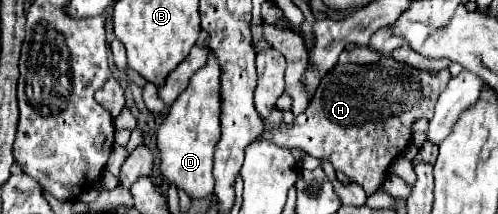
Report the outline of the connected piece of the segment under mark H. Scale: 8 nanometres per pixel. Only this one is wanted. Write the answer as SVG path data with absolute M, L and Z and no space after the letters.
M381 57L377 63L371 65L335 65L331 71L325 73L309 103L309 109L295 119L293 127L289 129L285 123L275 131L265 127L263 137L275 141L281 147L297 147L313 157L327 159L335 167L335 171L343 171L353 183L359 183L365 189L365 193L371 195L385 181L391 161L399 157L409 145L411 123L415 119L433 119L435 103L441 91L447 87L449 79L449 69L437 73L417 71L405 63L397 63L393 57Z

